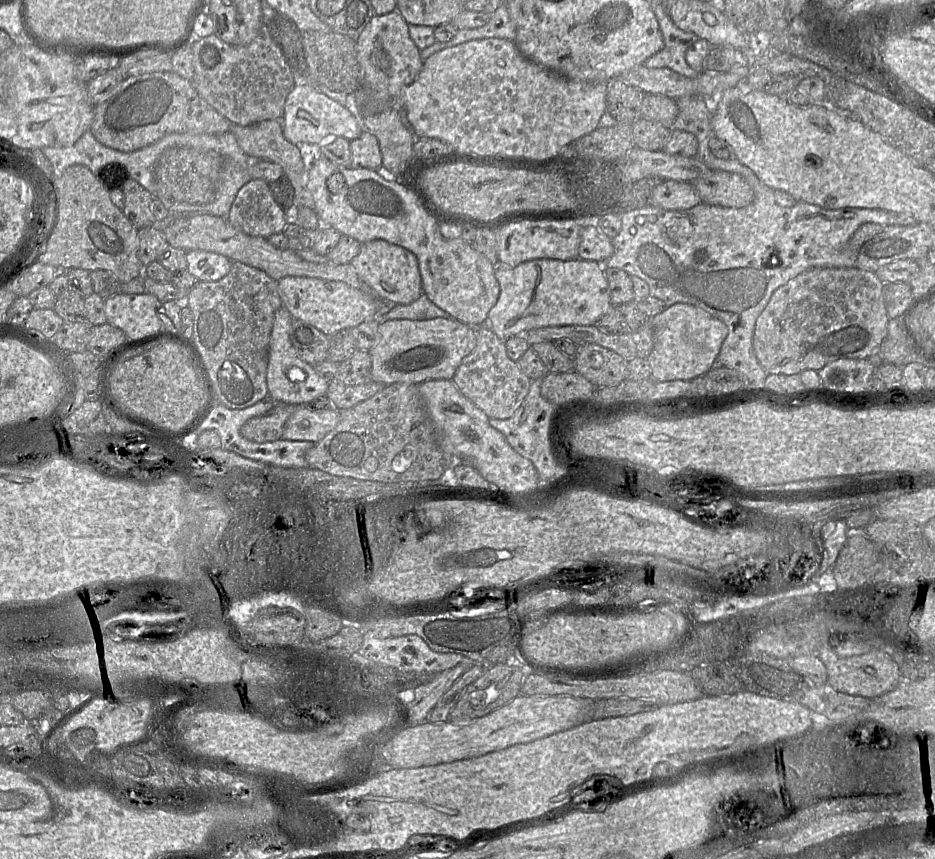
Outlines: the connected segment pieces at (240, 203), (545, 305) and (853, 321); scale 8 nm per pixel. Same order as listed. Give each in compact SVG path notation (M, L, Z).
M251 179L238 191L228 222L242 232L263 238L283 232L287 217L273 198L269 184Z
M577 258L567 261L534 259L515 267L496 265L500 295L488 313L490 330L501 340L530 330L552 326L588 326L612 308L604 267Z
M812 268L790 279L786 284L777 288L768 304L756 320L753 333L753 348L756 358L767 374L794 375L804 370L819 371L830 362L839 359L867 359L877 350L887 335L889 317L882 295L883 282L875 272L854 268Z

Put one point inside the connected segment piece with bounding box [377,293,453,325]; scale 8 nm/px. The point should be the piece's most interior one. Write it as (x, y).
(421, 309)

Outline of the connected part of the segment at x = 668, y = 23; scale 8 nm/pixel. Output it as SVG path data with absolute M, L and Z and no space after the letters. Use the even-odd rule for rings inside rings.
M662 1L650 2L662 32L664 48L646 59L642 65L648 68L669 68L687 78L696 78L699 73L688 65L685 55L688 47L699 38L694 33L679 29Z

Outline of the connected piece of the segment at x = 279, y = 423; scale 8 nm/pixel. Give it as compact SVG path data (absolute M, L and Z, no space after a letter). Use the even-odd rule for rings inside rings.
M275 404L265 414L247 420L241 427L241 434L244 438L258 443L277 441L282 437L287 420L285 405Z

